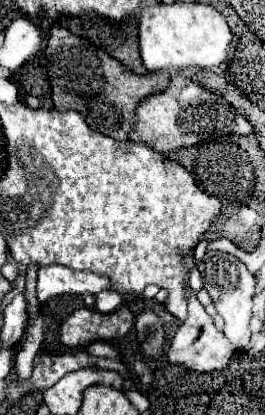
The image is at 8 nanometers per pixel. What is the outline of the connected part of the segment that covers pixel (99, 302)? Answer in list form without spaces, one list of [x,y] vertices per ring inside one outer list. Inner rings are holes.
[[[114,290],[98,292],[94,298],[96,298],[96,310],[102,312],[102,314],[114,312],[118,306],[122,306],[122,296],[118,292],[114,292]]]

